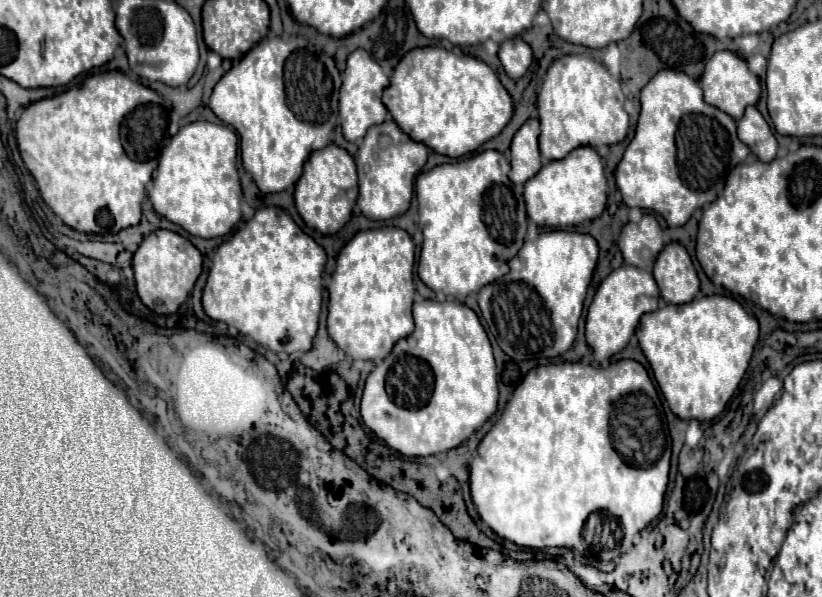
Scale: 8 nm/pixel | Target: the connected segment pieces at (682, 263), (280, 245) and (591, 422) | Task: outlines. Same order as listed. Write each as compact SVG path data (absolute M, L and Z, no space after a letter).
M670 242L662 248L654 264L654 278L658 276L658 288L668 304L686 304L700 292L698 274L686 252L678 242Z
M260 208L250 222L246 222L238 232L232 234L228 242L218 246L202 292L204 312L212 320L234 326L240 334L250 336L252 340L268 346L274 352L306 352L312 348L312 340L318 330L324 264L324 248L318 246L310 236L306 236L282 208Z
M618 360L612 362L608 368L564 362L546 364L530 370L522 384L514 390L500 420L482 438L476 458L470 464L470 492L482 522L490 526L500 538L510 540L518 546L572 548L578 552L576 558L584 564L596 566L598 562L606 562L608 556L620 556L628 552L632 548L634 536L662 512L670 470L670 460L664 456L664 452L668 452L668 456L672 452L668 428L660 426L664 424L664 410L662 420L654 422L652 414L642 412L644 408L640 408L642 396L644 400L656 400L656 388L646 368L636 360Z

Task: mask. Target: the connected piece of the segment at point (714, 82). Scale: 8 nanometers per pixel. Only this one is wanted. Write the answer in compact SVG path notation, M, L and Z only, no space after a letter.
M722 50L716 52L704 68L704 74L700 78L700 86L704 90L704 100L714 106L720 108L722 112L728 112L734 120L740 120L740 116L744 114L744 108L750 104L756 104L760 98L760 80L756 74L750 72L750 68L746 66L746 62L736 56L734 52Z

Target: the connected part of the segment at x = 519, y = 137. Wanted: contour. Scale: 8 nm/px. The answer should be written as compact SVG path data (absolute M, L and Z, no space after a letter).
M528 120L522 124L522 128L514 134L512 140L512 172L508 178L514 184L524 184L528 182L542 166L542 156L538 150L538 136L540 136L540 122L538 120Z

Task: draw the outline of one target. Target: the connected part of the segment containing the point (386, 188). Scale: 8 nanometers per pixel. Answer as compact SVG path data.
M392 118L384 120L378 126L372 126L356 154L360 180L360 196L356 204L362 214L374 222L390 220L404 214L410 208L414 196L414 180L426 164L428 155L428 147L414 142L408 134L404 134Z

